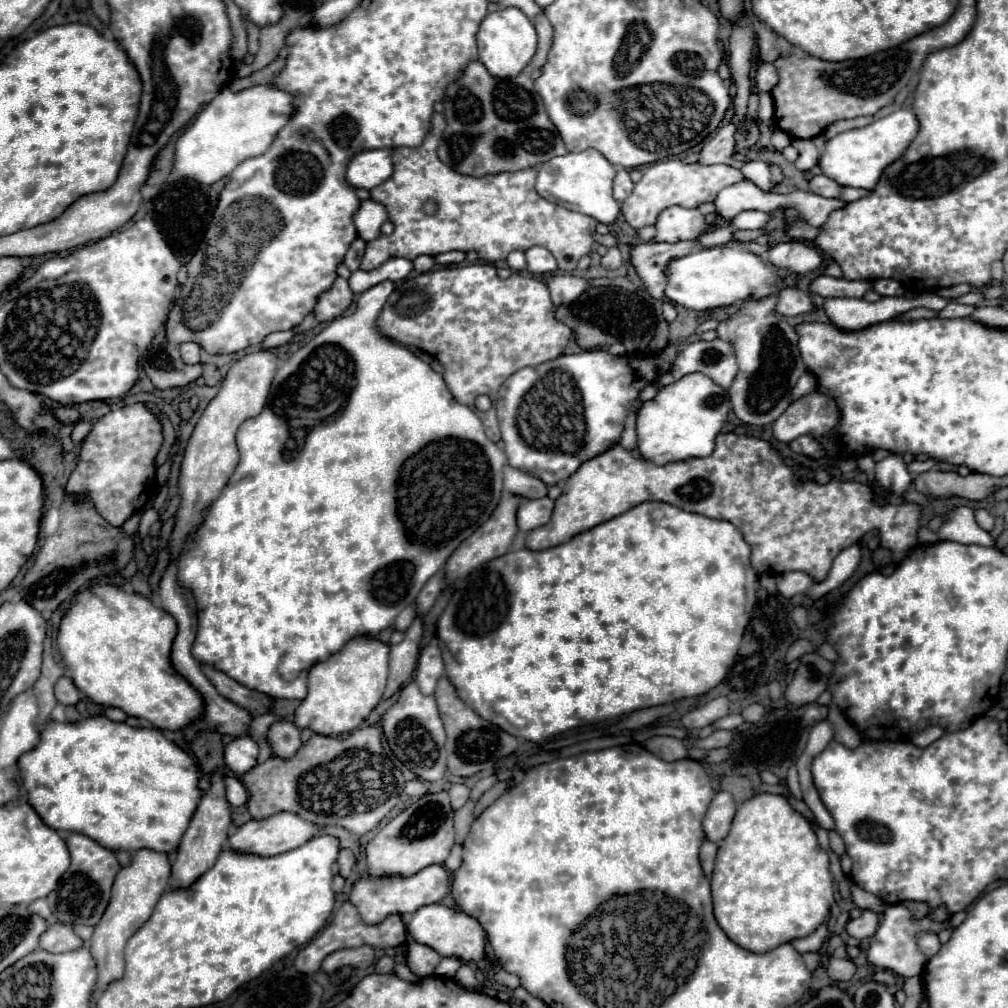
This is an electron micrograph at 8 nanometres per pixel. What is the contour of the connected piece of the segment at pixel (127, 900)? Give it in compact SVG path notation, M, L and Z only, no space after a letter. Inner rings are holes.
M138 850L132 858L132 864L118 872L116 882L112 886L112 900L100 924L94 928L94 934L90 940L90 952L96 960L96 970L98 970L96 986L100 990L106 988L110 982L116 982L122 978L126 940L134 934L134 928L140 928L152 916L160 896L168 890L168 880L170 880L168 856L154 850Z

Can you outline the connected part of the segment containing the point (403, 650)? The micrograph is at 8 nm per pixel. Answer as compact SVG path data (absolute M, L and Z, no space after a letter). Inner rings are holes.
M416 616L414 622L410 624L410 628L406 630L406 638L400 644L390 648L390 676L388 676L388 686L386 686L384 698L390 698L392 694L396 694L402 688L402 684L412 676L422 634L422 620L420 616Z

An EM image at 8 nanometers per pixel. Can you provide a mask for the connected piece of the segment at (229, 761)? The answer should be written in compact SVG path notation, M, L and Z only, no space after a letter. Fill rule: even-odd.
M248 736L236 738L234 742L230 742L230 744L226 746L224 758L226 758L226 766L228 766L236 776L244 776L250 768L256 766L258 744L256 744L252 738L248 738Z

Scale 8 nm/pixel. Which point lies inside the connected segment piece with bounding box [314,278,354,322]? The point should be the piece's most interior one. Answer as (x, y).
(331, 304)

